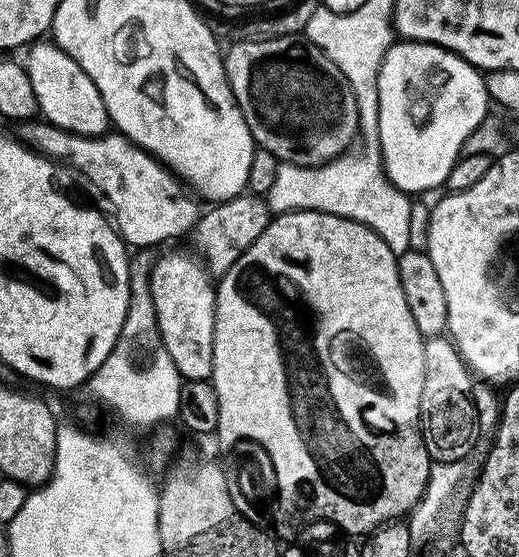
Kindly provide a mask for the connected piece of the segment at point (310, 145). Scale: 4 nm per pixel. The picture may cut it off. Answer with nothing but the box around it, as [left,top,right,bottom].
[223,34,359,168]

